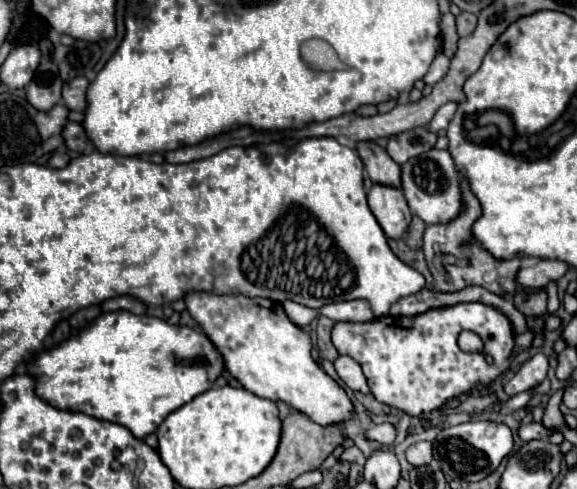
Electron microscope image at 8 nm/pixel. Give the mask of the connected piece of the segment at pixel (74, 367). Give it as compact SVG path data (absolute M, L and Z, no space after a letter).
M126 310L98 316L78 336L62 342L50 352L38 354L34 366L30 366L30 374L36 378L36 394L42 400L62 410L86 412L88 416L122 424L136 438L144 438L156 432L156 428L170 412L178 410L182 404L188 404L194 396L210 390L222 372L222 354L202 330L172 326L166 320L146 314L136 316Z

